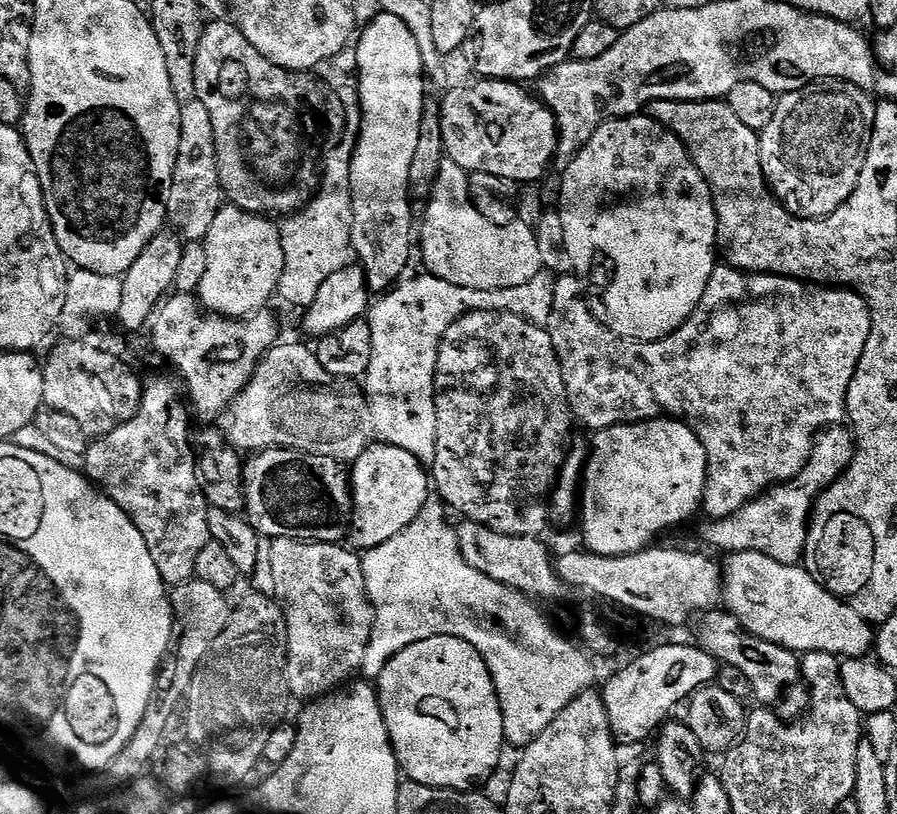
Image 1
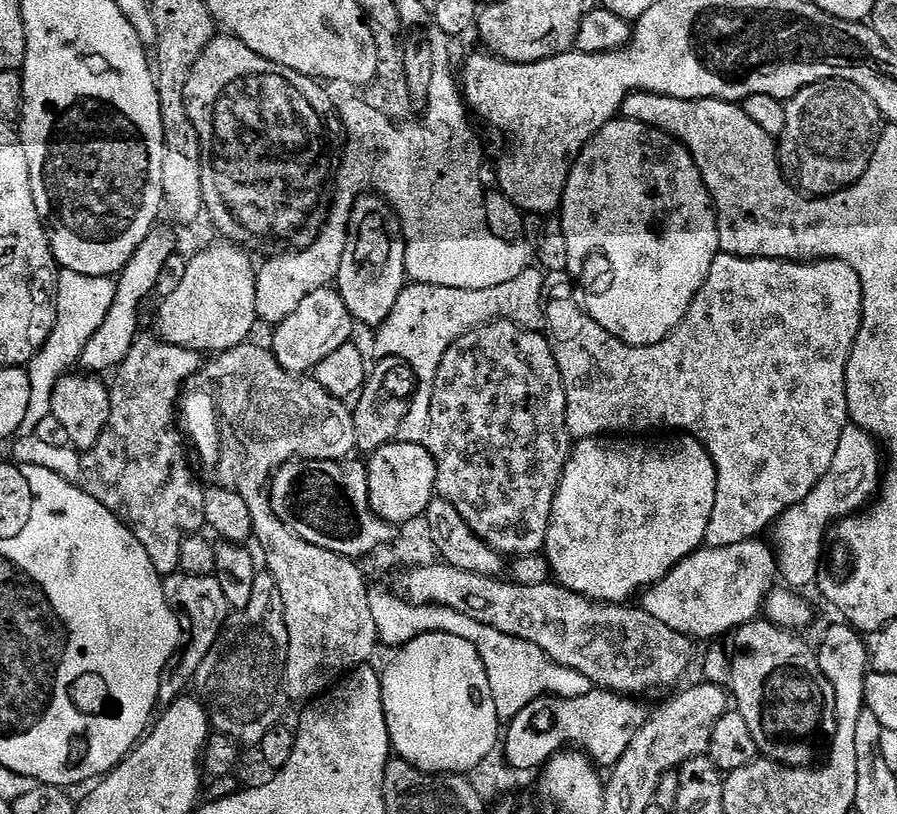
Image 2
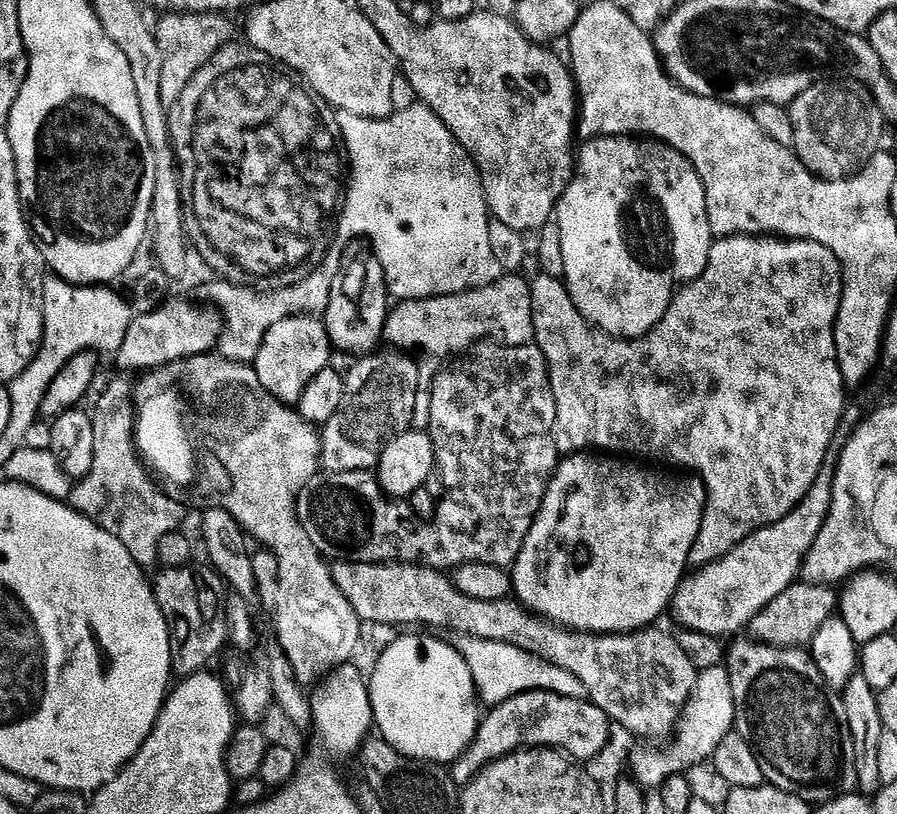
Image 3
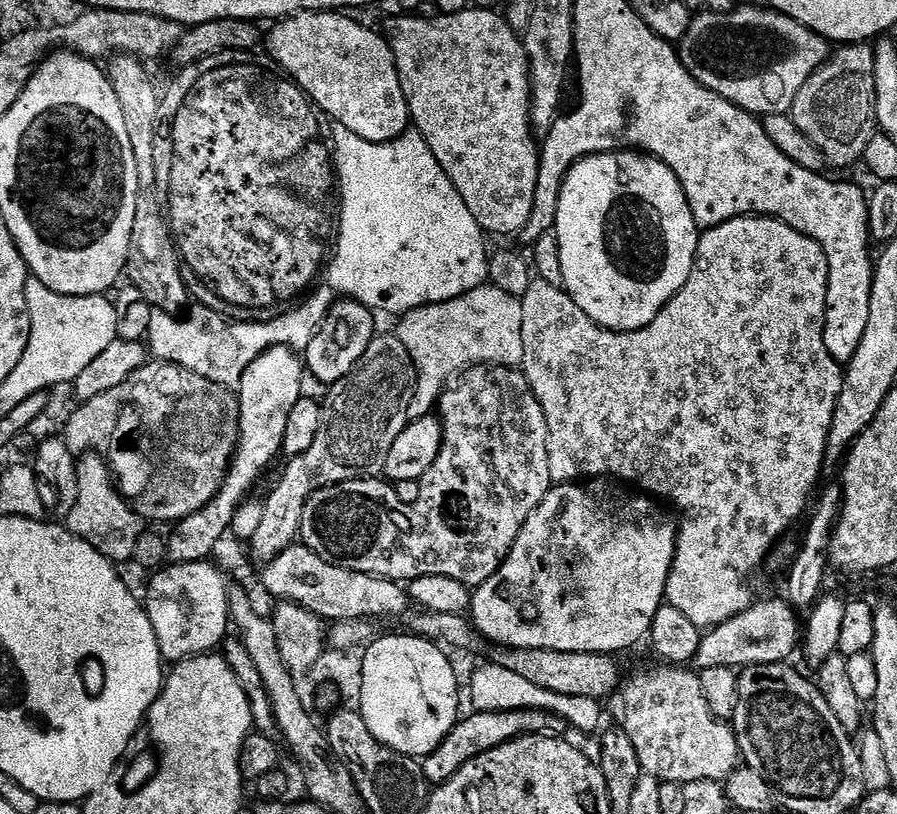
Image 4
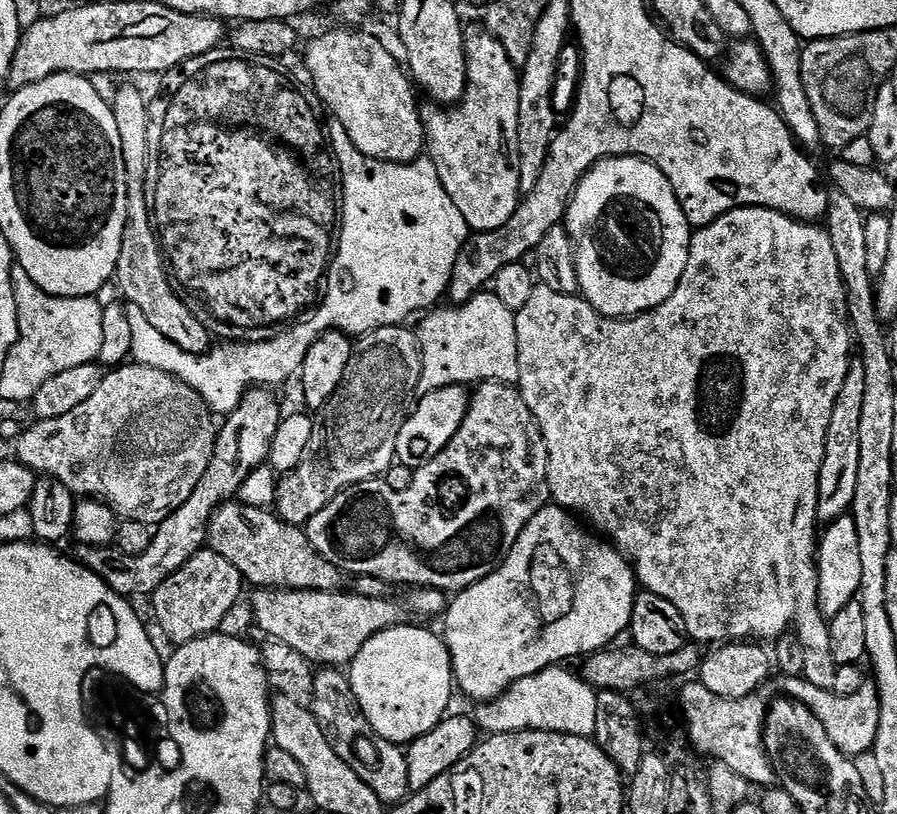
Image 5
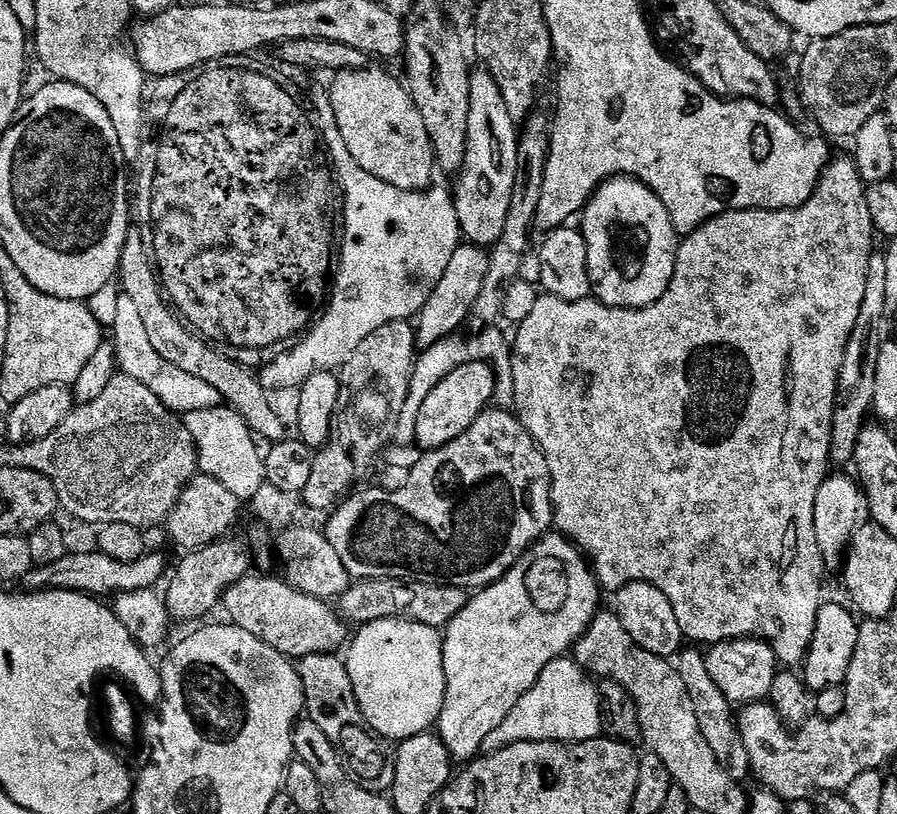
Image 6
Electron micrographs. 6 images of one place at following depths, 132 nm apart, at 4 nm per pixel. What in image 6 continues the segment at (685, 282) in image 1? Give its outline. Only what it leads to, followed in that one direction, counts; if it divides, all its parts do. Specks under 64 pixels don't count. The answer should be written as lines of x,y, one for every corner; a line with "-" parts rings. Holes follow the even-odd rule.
631,178
605,180
597,188
594,195
592,195
592,199
585,204
582,219
584,221
578,224
578,228
579,231
583,232
584,241
588,247
586,250
586,266
588,267
588,281
592,284
591,295
599,300
601,304
605,304
611,308
645,308
651,304
656,304
658,298
662,298
662,294
666,294
666,290
668,289
668,283
670,282
670,278
674,272
674,266
676,265
676,249
678,247
678,233
672,229
668,211
662,206
659,198
645,184
641,184
639,180
633,180

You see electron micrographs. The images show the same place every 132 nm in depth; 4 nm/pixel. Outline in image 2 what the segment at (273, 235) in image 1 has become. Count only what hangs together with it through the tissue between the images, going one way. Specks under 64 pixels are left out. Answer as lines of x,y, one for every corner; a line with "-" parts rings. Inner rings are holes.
220,242
213,248
197,254
193,260
187,261
188,269
182,279
175,285
176,289
160,304
160,317
156,320
155,331
159,339
166,344
179,348
189,348
201,354
219,354
228,352
245,343
252,332
252,327
258,324
256,315
256,276
257,265
252,265
253,257
243,247
231,242

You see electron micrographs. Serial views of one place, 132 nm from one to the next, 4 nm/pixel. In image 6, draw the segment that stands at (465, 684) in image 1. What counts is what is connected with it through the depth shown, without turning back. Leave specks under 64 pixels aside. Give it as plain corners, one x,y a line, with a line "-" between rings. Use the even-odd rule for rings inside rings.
375,620
355,632
346,648
346,663
356,705
368,727
388,742
429,731
439,721
446,690
441,633
409,620

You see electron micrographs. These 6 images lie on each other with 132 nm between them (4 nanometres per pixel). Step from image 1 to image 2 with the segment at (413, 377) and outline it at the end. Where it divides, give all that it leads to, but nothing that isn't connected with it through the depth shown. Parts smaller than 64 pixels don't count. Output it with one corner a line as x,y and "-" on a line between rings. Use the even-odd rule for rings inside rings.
530,266
522,274
518,274
518,278
514,278
514,282
506,282
502,286
490,286
490,290
454,290
453,288
447,288
446,286
430,286
429,284
413,284
409,283
403,290
402,294
398,294
398,302
394,302
394,310
390,310
390,314
387,318
381,322
379,328
375,329
374,336
376,336
376,356
383,358
385,356
393,356
399,360
405,360
412,368
413,374
416,376
416,394
410,405
413,413
425,411
428,403
428,398
432,394
432,383
434,378
438,374
438,366
442,362
442,358
446,354
446,350
450,345
455,344
458,338
462,338
470,330
475,328
481,328
484,324
494,324
497,320
508,320
512,324
516,324
519,328
531,328
533,330
539,329
546,320
546,295
544,296
544,279
546,279
545,273
541,271
539,267

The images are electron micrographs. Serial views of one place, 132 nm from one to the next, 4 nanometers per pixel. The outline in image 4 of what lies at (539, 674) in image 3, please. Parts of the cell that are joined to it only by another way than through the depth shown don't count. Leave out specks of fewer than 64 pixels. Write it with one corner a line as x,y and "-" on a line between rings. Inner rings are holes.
485,663
472,676
472,708
477,712
516,712
519,710
545,710
554,712
564,719
569,720
576,728
584,732
599,729
600,708
597,701
577,696
567,696
556,692
553,688
545,688
535,680
528,680
522,674
514,674
514,670
506,670
497,664

